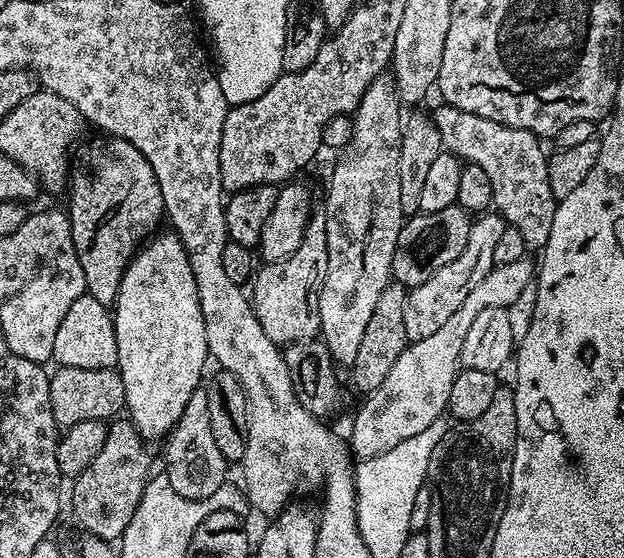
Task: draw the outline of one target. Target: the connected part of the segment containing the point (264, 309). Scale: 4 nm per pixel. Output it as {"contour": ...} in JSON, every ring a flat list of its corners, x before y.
{"contour":[[315,209,305,228,305,238,300,242,299,249,290,257,276,260,274,263,263,263,253,277,254,296,252,292,252,307,260,326,264,326,264,334,274,344,289,346,310,342,321,333,320,314,317,310,315,291,320,284,320,274,328,270,328,238,326,234,326,214,323,209]]}

